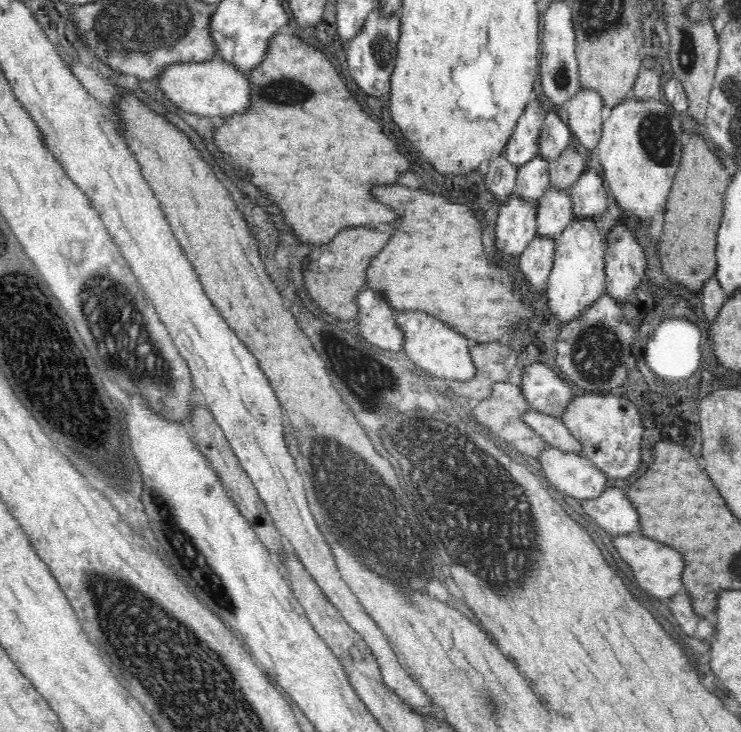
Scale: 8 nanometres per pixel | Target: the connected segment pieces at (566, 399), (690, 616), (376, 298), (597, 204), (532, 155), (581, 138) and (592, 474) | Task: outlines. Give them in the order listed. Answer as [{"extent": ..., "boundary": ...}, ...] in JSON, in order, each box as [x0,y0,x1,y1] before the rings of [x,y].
[{"extent":[516,363,577,418],"boundary":[[[544,363],[532,364],[523,371],[518,371],[516,381],[524,389],[530,408],[553,417],[561,418],[564,416],[568,404],[572,404],[572,400],[577,396],[576,392],[571,388],[571,383],[560,378],[560,374],[557,374]]]},{"extent":[668,588,714,640],"boundary":[[[686,588],[682,589],[680,594],[672,596],[668,603],[674,618],[678,620],[678,624],[682,626],[682,630],[686,630],[688,634],[692,634],[694,638],[706,638],[708,640],[714,636],[714,621],[708,620],[708,618],[702,618],[703,615],[696,612],[694,609],[694,601],[692,601],[692,595],[688,593]]]},{"extent":[357,288,404,351],"boundary":[[[364,288],[357,297],[360,305],[357,320],[362,336],[384,350],[398,351],[404,346],[404,331],[396,324],[398,310],[380,291]]]},{"extent":[569,167,608,219],"boundary":[[[586,167],[569,188],[576,219],[594,219],[606,210],[608,198],[604,177],[596,168]]]},{"extent":[505,97,546,166],"boundary":[[[537,97],[528,101],[505,146],[506,160],[522,166],[536,158],[536,154],[539,153],[541,128],[546,115],[544,104]]]},{"extent":[561,87,604,151],"boundary":[[[582,87],[574,98],[561,106],[568,114],[568,126],[578,138],[578,142],[588,151],[594,151],[598,146],[603,126],[604,101],[599,93]]]},{"extent":[538,447,612,500],"boundary":[[[547,447],[538,458],[546,474],[545,479],[551,486],[578,500],[597,500],[608,488],[608,483],[612,482],[584,454]]]}]

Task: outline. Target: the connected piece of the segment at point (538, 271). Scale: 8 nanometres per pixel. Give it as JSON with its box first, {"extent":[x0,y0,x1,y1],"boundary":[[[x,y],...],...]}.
{"extent":[520,234,556,291],"boundary":[[[537,234],[520,253],[522,274],[526,276],[532,290],[543,291],[553,267],[556,243],[550,236]]]}

